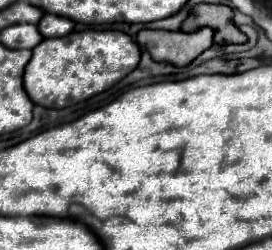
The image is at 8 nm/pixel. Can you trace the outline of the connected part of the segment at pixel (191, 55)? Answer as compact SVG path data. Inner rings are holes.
M200 28L192 34L168 30L140 30L136 40L144 46L156 62L170 62L174 66L188 66L196 56L212 46L212 30Z

